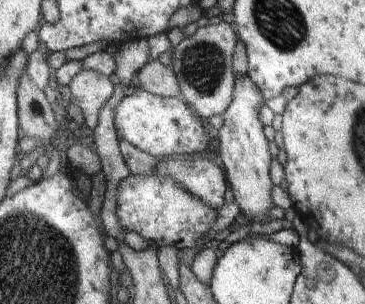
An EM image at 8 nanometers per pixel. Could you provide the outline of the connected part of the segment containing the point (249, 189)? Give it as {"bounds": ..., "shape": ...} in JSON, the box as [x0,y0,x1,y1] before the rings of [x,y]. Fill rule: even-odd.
{"bounds":[215,75,274,223],"shape":[[[237,75],[233,82],[232,98],[228,108],[221,114],[223,125],[216,131],[215,153],[222,163],[225,181],[230,183],[233,201],[239,213],[247,217],[250,223],[270,221],[267,212],[274,207],[270,198],[269,179],[270,155],[268,143],[262,132],[263,125],[258,110],[264,99],[254,83],[245,75]]]}

